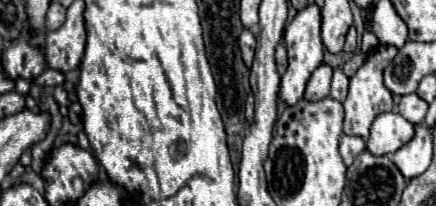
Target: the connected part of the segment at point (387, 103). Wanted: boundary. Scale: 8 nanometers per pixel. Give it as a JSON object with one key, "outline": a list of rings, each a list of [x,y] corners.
{"outline":[[[378,44],[374,50],[368,52],[364,64],[358,68],[358,72],[350,78],[350,90],[348,96],[344,100],[344,110],[346,110],[346,118],[344,118],[344,134],[354,134],[360,136],[364,140],[368,140],[368,128],[372,124],[372,120],[382,114],[382,112],[390,112],[394,108],[394,100],[392,100],[392,92],[384,86],[382,82],[382,72],[384,68],[392,62],[392,58],[396,56],[396,48],[394,46],[382,46]]]}

